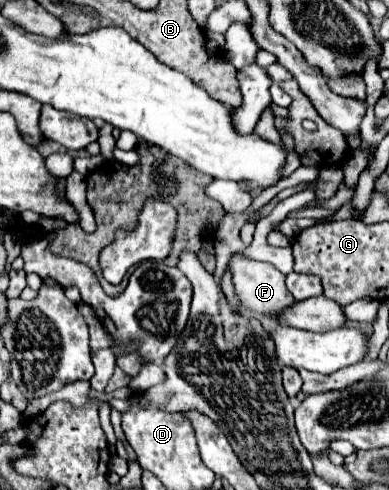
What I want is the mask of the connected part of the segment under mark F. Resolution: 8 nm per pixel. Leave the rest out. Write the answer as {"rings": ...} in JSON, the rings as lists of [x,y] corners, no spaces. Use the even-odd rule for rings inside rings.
{"rings":[[[233,253],[229,259],[229,271],[231,271],[231,281],[241,305],[253,313],[273,319],[277,313],[281,313],[281,309],[295,303],[295,299],[291,299],[291,293],[285,287],[285,275],[277,271],[271,263],[249,259],[243,253]]]}

